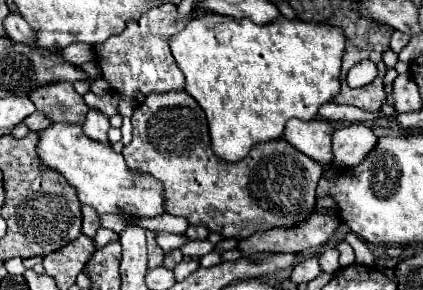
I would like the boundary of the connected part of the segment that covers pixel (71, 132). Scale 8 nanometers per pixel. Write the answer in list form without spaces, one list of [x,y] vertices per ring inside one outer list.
[[[54,122],[38,132],[38,154],[42,164],[58,170],[76,190],[82,204],[92,206],[96,212],[112,214],[118,208],[132,216],[158,216],[162,208],[162,184],[152,176],[140,176],[126,168],[122,154],[116,154],[110,144],[100,144],[84,136],[82,126]]]

